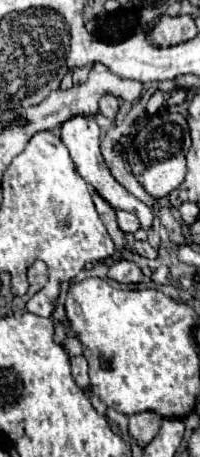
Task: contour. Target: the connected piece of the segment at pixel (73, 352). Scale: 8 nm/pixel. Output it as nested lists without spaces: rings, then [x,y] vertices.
[[[69,334],[69,336],[65,338],[63,348],[69,350],[69,356],[79,356],[79,354],[83,352],[83,348],[81,348],[81,340],[77,340],[75,334]]]

